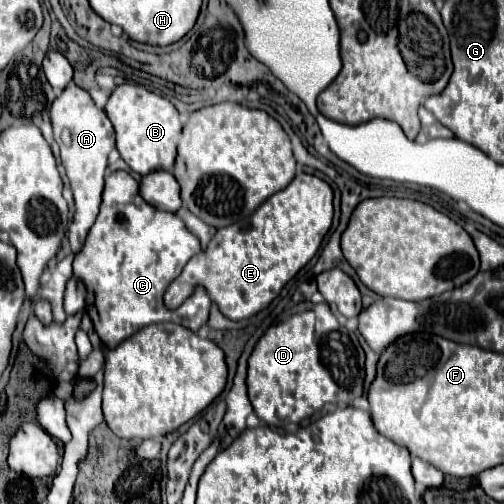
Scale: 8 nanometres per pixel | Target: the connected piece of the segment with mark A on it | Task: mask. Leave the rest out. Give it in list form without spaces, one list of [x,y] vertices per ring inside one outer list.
[[[69,83],[63,89],[63,93],[53,101],[51,125],[53,125],[53,139],[57,141],[61,149],[61,165],[65,167],[65,173],[73,191],[73,199],[75,199],[75,213],[73,213],[73,221],[69,225],[67,237],[69,237],[73,253],[77,253],[85,241],[89,227],[93,225],[99,213],[103,175],[107,167],[107,155],[115,147],[115,131],[105,111],[99,109],[89,97],[89,93],[77,87],[75,83]]]

